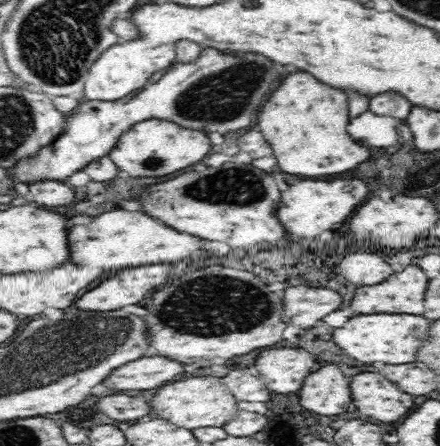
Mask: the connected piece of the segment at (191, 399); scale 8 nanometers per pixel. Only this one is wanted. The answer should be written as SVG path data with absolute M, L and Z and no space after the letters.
M193 376L193 378L185 378L179 382L161 386L159 392L153 396L151 406L161 418L189 430L205 428L205 426L221 428L225 422L229 422L237 414L235 398L227 390L227 386L221 382L221 378L215 378L215 376Z

